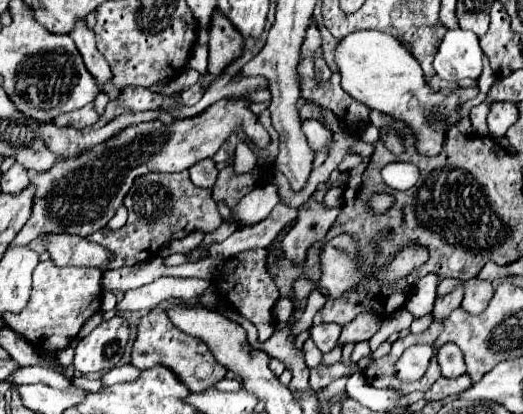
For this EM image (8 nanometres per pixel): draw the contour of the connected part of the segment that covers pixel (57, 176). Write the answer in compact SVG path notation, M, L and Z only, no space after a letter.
M223 98L195 118L173 120L171 124L165 124L163 120L151 120L127 126L121 134L93 146L91 150L67 160L59 160L47 174L31 174L31 184L35 186L33 208L27 224L17 234L19 242L27 244L41 232L89 236L105 228L117 208L123 204L123 198L131 190L135 178L147 172L183 172L199 160L215 156L215 152L237 126L245 130L255 146L265 148L269 144L269 134L249 110L249 102L231 102Z

